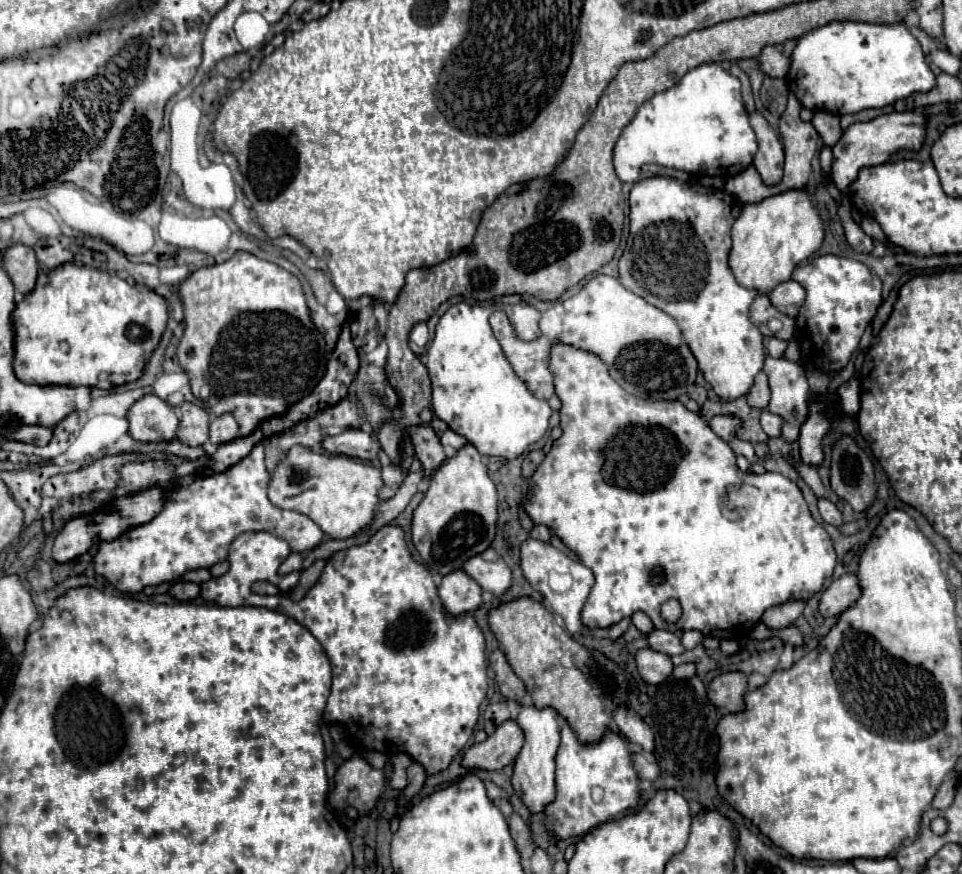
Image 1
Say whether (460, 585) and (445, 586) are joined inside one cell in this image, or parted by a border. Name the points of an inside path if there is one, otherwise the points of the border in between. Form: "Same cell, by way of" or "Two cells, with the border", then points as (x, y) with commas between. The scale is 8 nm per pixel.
Same cell, by way of (452, 581)

